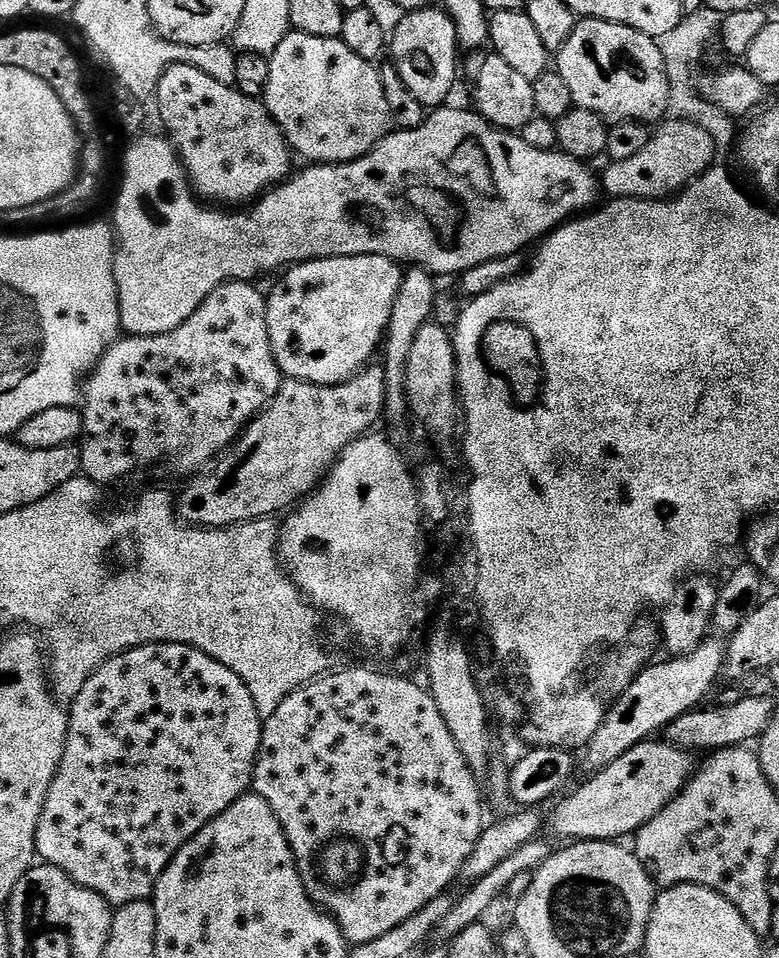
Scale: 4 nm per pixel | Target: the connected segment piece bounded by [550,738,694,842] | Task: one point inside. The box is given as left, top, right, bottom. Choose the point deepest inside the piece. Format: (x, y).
(617, 801)

